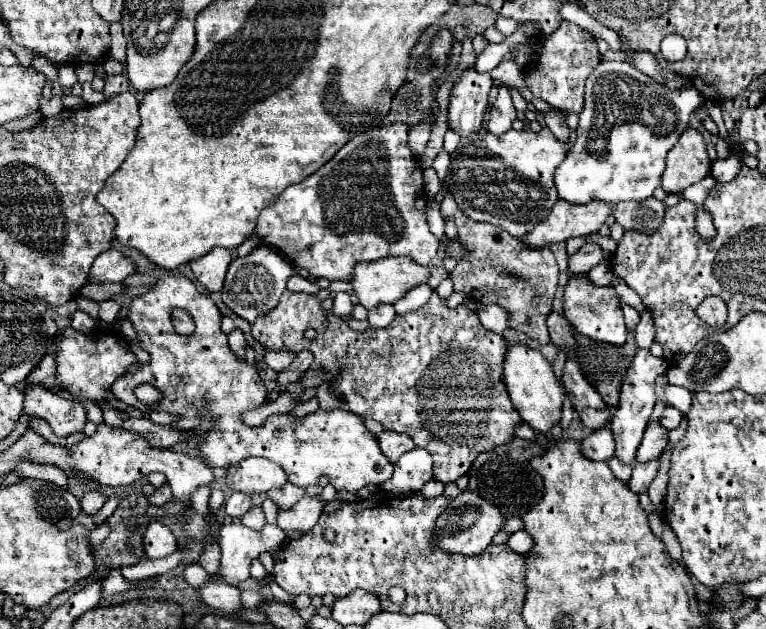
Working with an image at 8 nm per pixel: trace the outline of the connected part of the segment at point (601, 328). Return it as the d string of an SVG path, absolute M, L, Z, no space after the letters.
M572 274L564 290L564 318L576 328L578 334L586 334L592 340L608 344L626 342L626 324L620 308L620 298L614 286L596 286L590 284L586 274Z

